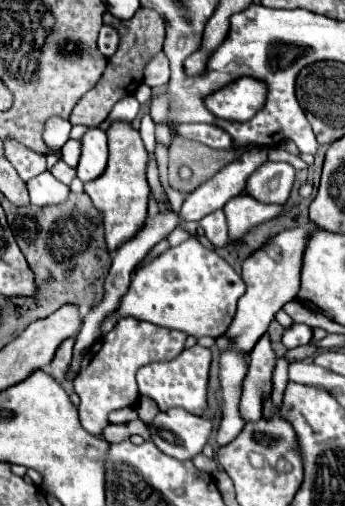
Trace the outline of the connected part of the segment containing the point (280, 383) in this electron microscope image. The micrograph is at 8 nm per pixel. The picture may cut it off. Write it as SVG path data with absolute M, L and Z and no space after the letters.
M277 361L277 367L275 367L275 373L273 373L273 395L271 395L271 401L273 401L273 407L275 411L281 409L281 399L283 399L283 391L287 387L287 377L285 377L285 371L287 371L289 363L287 361Z

